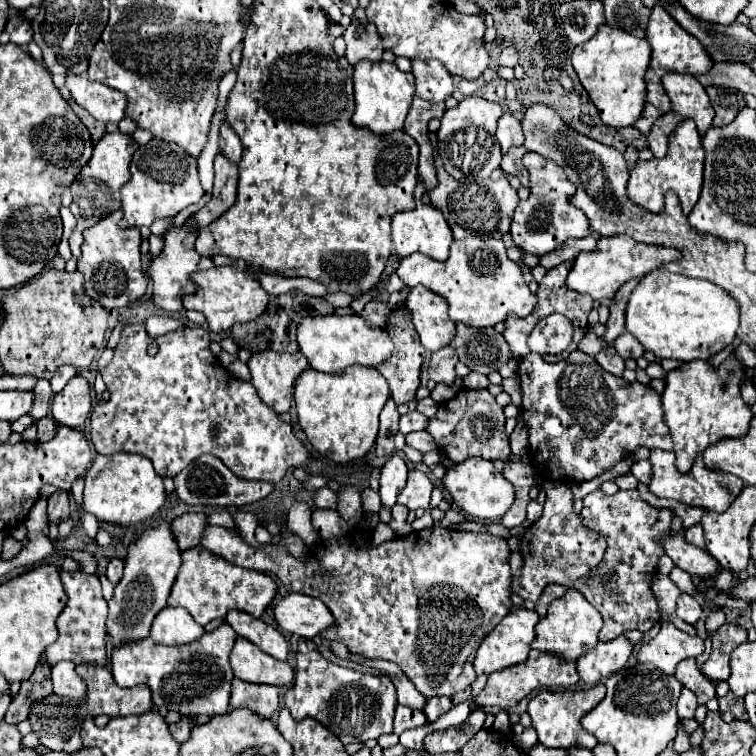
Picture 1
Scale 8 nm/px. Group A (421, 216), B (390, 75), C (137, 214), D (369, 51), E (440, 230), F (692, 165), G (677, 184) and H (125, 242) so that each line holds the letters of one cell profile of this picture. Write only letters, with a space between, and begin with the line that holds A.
A E
B
C
D
F G
H

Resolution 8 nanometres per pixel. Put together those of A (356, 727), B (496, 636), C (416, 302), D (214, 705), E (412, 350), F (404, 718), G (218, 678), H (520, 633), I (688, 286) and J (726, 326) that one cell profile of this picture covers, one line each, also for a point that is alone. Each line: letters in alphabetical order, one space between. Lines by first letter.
A
B H
C
D G
E
F
I J

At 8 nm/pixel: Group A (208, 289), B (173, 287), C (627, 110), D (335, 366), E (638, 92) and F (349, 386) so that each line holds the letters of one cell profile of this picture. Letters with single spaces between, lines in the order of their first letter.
A
B
C E
D
F

